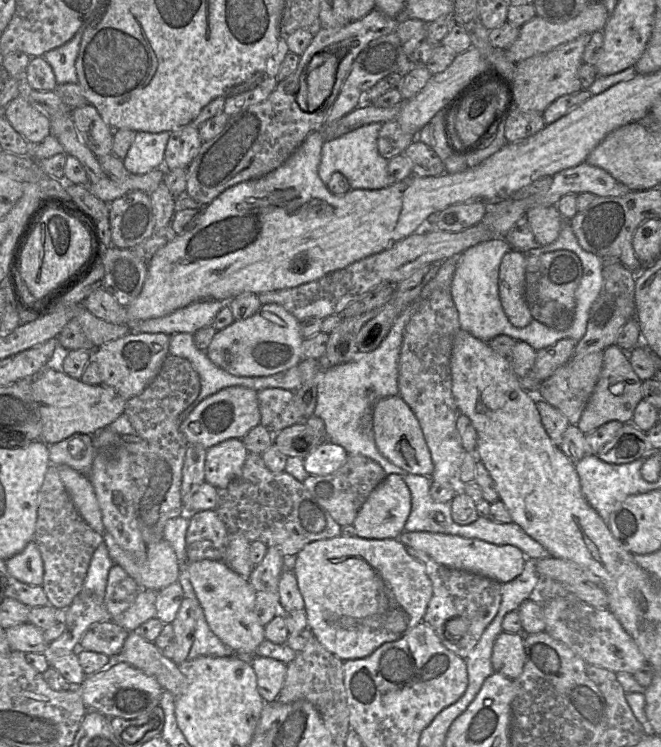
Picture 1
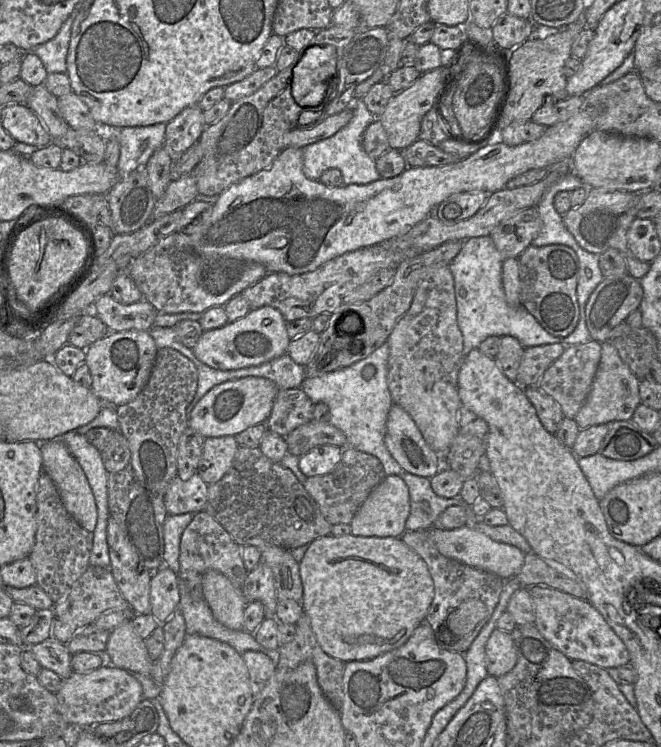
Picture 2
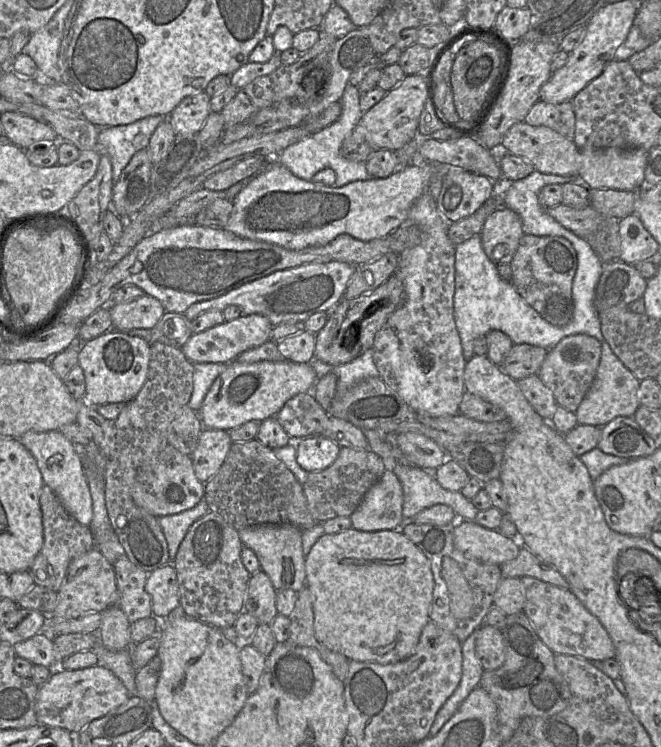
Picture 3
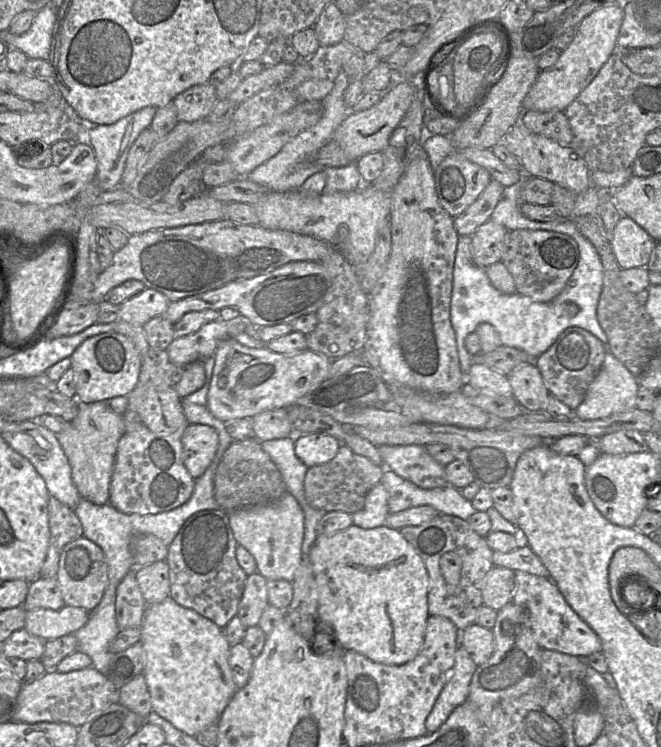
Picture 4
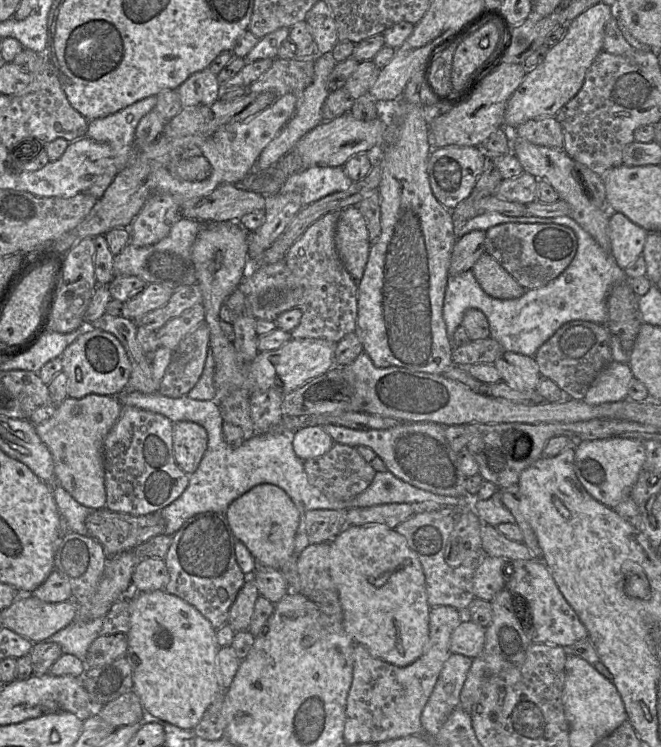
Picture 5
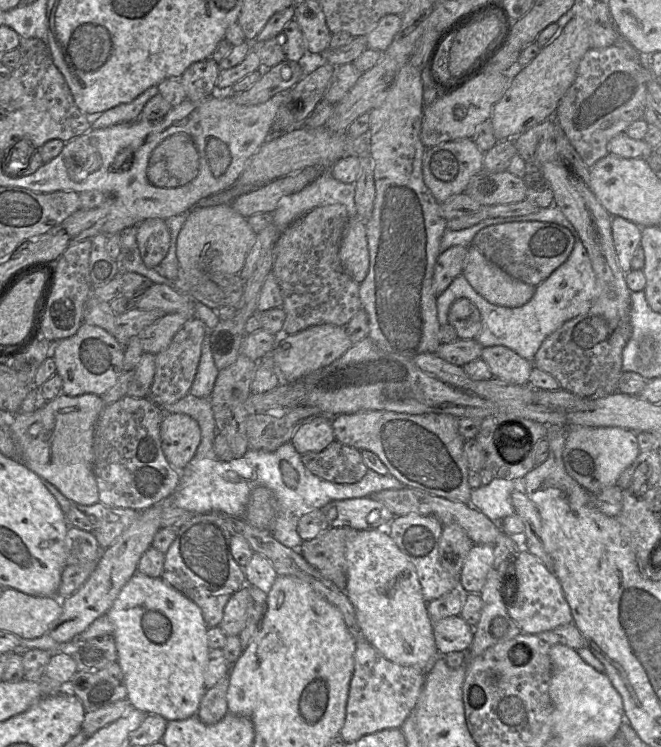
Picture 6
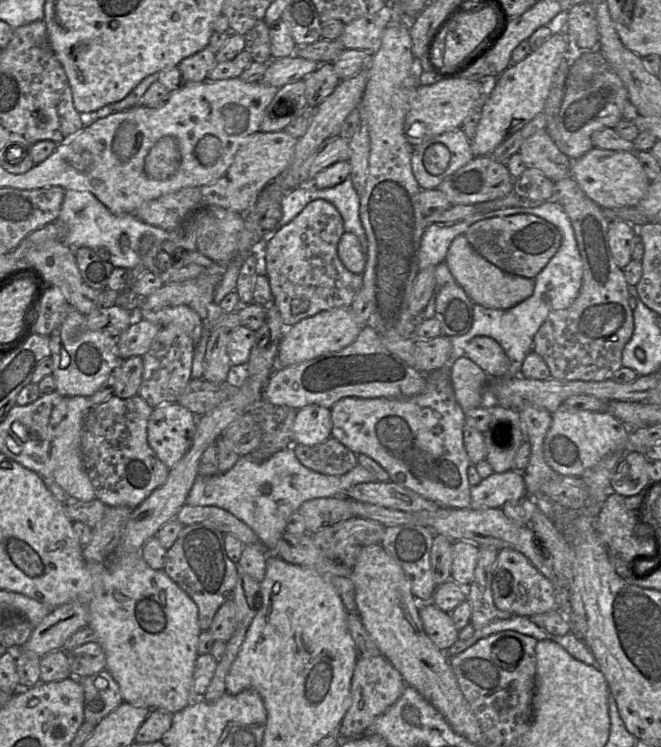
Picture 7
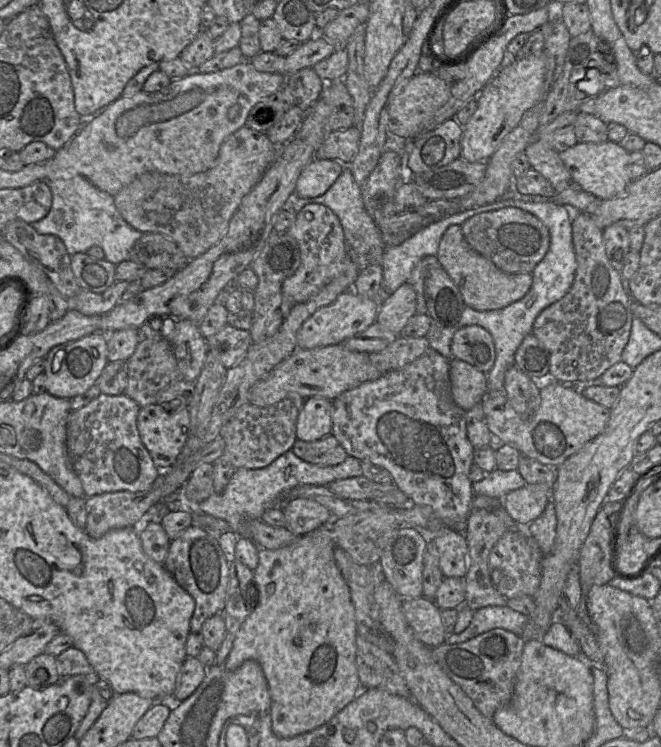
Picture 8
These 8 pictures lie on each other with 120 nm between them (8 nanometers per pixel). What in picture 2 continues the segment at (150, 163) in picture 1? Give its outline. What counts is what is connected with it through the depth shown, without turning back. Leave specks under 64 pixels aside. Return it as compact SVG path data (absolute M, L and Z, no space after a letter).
M166 124L110 129L120 144L119 178L145 167L153 153L164 145Z

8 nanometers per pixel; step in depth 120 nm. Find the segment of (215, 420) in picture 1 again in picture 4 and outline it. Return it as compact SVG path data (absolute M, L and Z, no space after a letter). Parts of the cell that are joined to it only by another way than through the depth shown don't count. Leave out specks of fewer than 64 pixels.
M226 338L218 344L214 361L206 406L223 422L252 418L264 411L292 406L329 377L331 365L328 357L310 349L297 354L281 354L265 346L244 346L234 338Z

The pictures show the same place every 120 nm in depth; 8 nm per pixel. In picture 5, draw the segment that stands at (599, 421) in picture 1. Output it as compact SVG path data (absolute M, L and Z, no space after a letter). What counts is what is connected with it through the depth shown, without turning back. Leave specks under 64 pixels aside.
M612 360L598 374L582 400L589 405L623 401L628 398L633 378L629 364Z

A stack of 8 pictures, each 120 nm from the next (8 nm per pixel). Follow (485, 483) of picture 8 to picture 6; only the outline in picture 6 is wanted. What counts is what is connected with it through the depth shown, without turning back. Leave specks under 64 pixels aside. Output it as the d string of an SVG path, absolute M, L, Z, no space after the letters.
M493 478L488 485L472 489L470 504L490 520L499 523L515 513L511 494L517 488L517 481Z

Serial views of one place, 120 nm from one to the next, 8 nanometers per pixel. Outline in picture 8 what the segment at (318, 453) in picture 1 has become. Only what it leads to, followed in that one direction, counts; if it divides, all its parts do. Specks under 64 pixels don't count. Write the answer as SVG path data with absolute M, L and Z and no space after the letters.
M317 396L304 401L296 424L298 440L313 442L331 434L332 404L332 401Z

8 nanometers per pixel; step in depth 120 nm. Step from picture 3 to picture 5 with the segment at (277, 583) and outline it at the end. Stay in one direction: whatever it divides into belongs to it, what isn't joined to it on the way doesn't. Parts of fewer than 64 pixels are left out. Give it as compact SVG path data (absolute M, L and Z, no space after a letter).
M258 484L234 500L225 512L237 540L244 543L260 567L279 569L285 561L295 556L294 539L300 513L287 493L280 487Z

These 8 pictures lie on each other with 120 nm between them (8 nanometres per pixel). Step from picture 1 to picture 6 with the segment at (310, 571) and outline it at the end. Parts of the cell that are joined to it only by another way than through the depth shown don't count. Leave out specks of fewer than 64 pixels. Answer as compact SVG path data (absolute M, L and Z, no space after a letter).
M385 529L358 530L346 543L345 563L345 592L366 641L387 660L428 672L440 654L414 565Z

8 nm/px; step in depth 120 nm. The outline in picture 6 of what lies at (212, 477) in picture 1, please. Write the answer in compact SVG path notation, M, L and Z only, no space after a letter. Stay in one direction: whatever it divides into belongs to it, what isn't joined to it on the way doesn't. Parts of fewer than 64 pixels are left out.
M165 413L160 424L160 439L168 463L181 472L201 443L200 426L187 414Z

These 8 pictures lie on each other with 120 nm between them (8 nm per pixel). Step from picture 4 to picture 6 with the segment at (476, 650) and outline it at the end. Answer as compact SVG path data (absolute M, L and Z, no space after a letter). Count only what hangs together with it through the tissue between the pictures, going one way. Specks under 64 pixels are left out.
M459 615L442 618L432 623L437 651L440 655L469 650L474 636L474 627Z

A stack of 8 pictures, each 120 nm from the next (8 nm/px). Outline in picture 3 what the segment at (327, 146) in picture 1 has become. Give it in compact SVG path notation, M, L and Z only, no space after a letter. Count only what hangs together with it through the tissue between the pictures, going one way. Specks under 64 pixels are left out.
M348 83L339 101L341 105L341 115L338 120L287 147L273 159L285 166L296 177L305 181L311 181L316 173L325 168L330 168L336 174L336 181L333 185L335 187L342 187L351 182L364 181L371 178L364 162L347 160L340 153L343 141L353 133L362 118L363 113L360 109L360 96L361 93L358 91L357 87Z

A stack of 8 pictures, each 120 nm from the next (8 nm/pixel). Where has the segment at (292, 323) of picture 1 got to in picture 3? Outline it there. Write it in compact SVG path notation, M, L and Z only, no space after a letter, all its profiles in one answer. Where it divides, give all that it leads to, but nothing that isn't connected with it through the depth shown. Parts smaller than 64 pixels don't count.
M241 315L237 319L194 333L181 347L185 357L191 363L230 363L241 353L262 345L271 339L273 325L263 315Z

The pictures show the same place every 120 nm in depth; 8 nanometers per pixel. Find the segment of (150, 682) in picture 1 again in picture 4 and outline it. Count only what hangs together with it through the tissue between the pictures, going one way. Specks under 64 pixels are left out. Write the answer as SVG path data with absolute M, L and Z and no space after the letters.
M94 667L66 673L55 669L31 682L23 682L17 697L17 708L13 721L21 723L63 722L77 728L95 713L118 702L118 690L112 682Z

